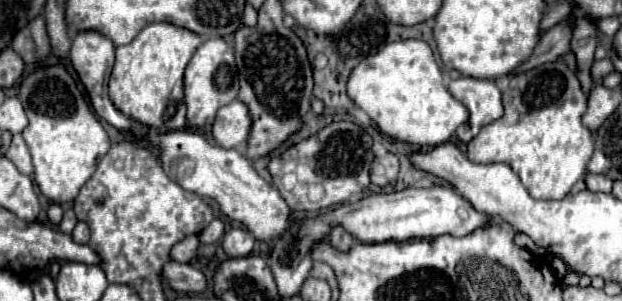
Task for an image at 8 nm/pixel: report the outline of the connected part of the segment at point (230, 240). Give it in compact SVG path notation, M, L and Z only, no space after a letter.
M232 228L224 234L224 240L222 240L222 248L224 252L230 256L230 258L236 258L236 256L248 256L254 248L254 236L244 230L244 228Z

